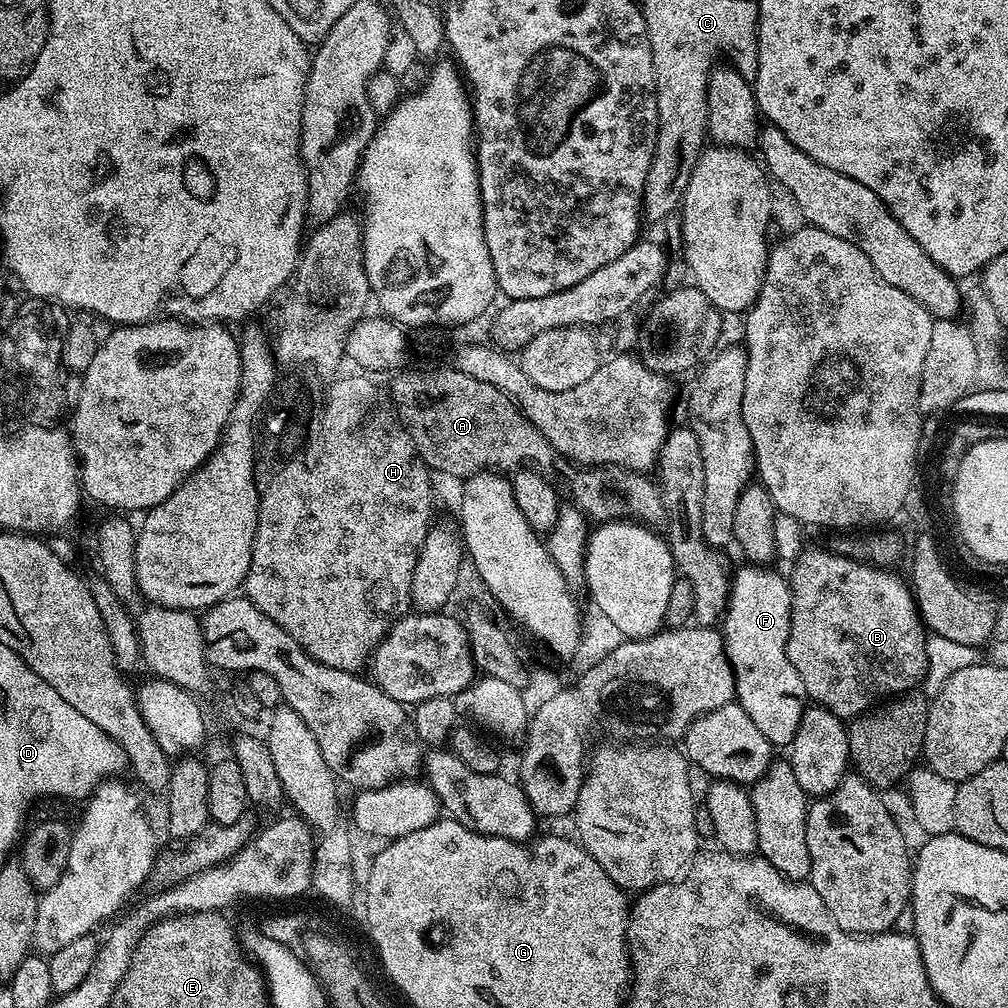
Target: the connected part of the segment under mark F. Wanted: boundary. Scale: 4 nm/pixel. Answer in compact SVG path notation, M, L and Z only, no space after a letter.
M744 566L748 568L735 569L734 575L730 580L730 591L728 594L728 606L724 609L722 617L722 635L724 638L724 649L728 655L728 665L732 667L732 673L736 679L736 700L742 706L742 710L746 710L746 714L750 714L750 718L754 721L754 726L758 726L758 730L762 730L762 734L766 734L766 738L772 745L784 746L791 745L794 734L800 728L802 722L802 714L805 708L809 707L810 701L806 694L806 686L802 686L802 678L798 678L798 670L794 670L794 662L790 662L788 657L788 639L790 638L790 622L792 621L792 589L789 581L784 580L776 572L771 572L768 566Z

